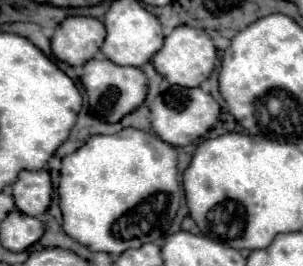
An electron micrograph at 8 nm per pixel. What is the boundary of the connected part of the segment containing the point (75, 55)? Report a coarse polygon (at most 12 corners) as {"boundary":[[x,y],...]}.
{"boundary":[[68,16],[52,36],[60,62],[98,56],[106,30],[90,16]]}

